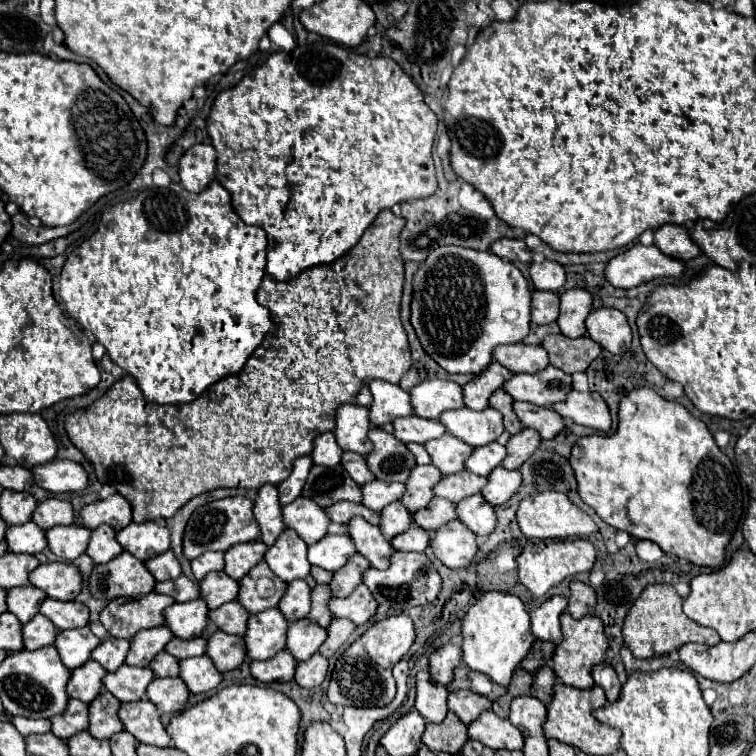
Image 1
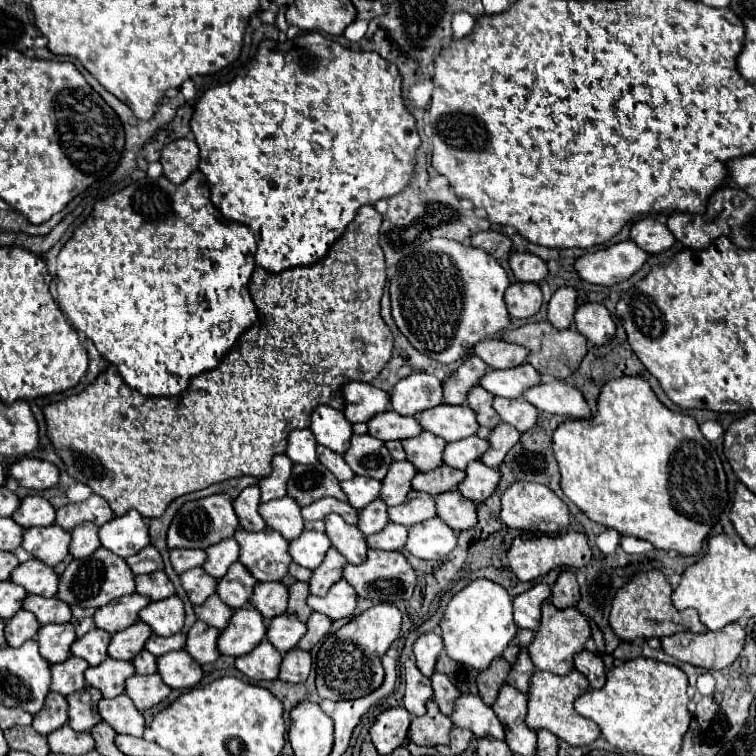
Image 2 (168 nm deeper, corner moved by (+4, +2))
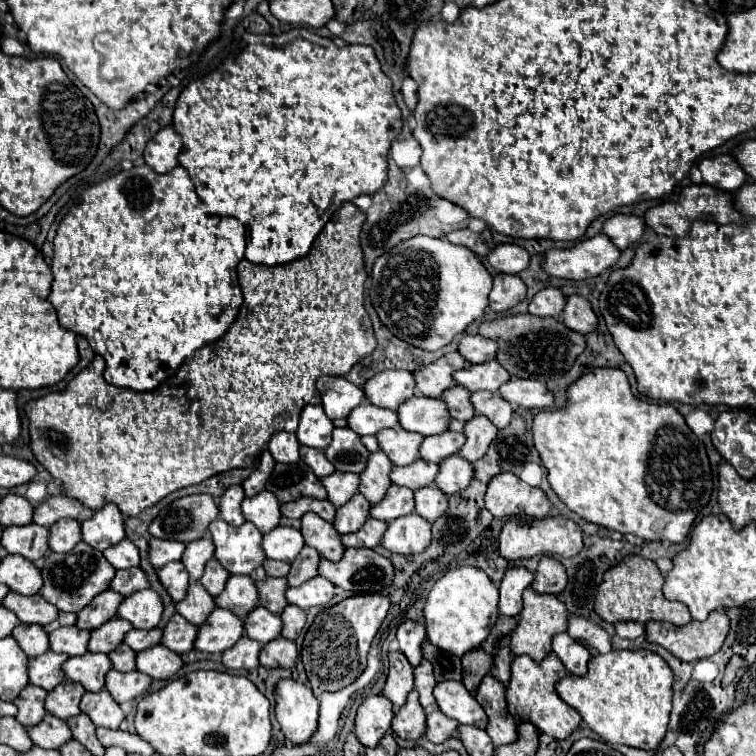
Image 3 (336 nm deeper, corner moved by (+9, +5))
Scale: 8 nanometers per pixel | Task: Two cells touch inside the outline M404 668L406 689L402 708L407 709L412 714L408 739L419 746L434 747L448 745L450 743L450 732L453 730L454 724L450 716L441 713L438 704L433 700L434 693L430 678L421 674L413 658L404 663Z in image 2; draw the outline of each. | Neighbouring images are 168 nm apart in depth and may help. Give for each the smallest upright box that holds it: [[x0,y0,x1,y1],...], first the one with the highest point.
[[402,659,434,717],[408,700,453,746]]

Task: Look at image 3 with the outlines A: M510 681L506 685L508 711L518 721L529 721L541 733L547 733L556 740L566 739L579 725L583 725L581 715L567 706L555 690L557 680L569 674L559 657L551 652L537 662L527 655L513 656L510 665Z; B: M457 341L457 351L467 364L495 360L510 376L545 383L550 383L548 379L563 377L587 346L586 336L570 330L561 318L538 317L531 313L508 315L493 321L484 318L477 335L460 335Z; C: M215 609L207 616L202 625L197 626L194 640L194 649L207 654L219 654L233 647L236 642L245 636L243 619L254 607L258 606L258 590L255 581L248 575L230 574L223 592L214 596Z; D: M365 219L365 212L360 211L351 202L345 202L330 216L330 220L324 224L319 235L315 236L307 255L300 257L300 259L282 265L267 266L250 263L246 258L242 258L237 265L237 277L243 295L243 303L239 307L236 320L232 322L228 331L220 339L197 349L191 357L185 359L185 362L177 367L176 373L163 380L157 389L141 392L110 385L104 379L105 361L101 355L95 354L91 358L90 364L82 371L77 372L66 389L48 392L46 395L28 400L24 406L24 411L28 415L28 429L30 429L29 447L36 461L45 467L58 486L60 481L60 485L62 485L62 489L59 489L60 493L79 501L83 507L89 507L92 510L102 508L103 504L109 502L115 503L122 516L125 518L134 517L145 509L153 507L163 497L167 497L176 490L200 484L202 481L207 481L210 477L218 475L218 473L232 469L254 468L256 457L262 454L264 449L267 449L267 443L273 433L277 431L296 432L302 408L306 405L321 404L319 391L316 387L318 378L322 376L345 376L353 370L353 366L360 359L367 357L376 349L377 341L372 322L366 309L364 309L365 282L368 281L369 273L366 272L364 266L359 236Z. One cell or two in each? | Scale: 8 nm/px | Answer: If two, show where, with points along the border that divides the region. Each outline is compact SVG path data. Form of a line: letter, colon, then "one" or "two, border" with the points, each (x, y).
A: one
B: two, border (478, 334), (492, 339), (497, 345), (495, 360)
C: two, border (215, 608), (220, 607), (229, 610), (242, 620)
D: one

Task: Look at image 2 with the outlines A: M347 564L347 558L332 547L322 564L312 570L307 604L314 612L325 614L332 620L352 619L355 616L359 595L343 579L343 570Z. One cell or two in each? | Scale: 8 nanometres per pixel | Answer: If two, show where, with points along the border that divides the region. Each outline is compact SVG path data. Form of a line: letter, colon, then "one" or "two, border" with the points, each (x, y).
A: two, border (342, 579), (339, 579), (325, 595), (310, 595)

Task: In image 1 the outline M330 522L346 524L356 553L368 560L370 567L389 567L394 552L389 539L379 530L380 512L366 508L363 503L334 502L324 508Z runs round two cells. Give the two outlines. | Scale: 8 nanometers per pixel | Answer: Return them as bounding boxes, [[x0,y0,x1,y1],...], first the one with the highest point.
[[324,501,380,525],[346,516,394,570]]

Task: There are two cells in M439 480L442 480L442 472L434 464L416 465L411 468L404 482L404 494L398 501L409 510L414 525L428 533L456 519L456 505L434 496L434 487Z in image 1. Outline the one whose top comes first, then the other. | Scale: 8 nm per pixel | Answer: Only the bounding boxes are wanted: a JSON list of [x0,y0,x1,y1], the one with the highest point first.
[[398,464,442,512],[410,496,456,533]]

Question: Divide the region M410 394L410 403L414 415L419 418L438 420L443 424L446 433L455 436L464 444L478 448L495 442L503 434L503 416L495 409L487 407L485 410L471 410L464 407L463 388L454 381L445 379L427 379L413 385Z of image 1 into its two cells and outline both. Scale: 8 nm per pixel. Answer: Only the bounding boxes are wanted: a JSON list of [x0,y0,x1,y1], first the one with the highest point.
[[408,380,464,420],[438,407,503,448]]

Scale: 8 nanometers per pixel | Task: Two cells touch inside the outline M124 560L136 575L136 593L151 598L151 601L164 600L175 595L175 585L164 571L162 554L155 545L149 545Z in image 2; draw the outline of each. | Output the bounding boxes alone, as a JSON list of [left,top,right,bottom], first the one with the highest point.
[[124,545,165,575],[136,570,175,601]]

